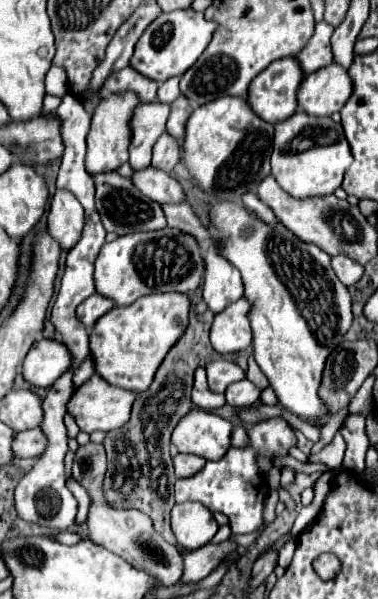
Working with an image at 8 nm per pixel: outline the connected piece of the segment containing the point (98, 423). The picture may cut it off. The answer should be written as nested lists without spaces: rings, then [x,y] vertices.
[[[97,373],[85,381],[69,399],[67,403],[67,413],[75,419],[75,423],[79,425],[81,431],[85,433],[93,433],[93,431],[111,431],[111,429],[119,429],[129,421],[129,413],[131,413],[131,405],[133,405],[135,393],[133,391],[125,391],[119,387],[109,385],[107,381],[103,381]]]

